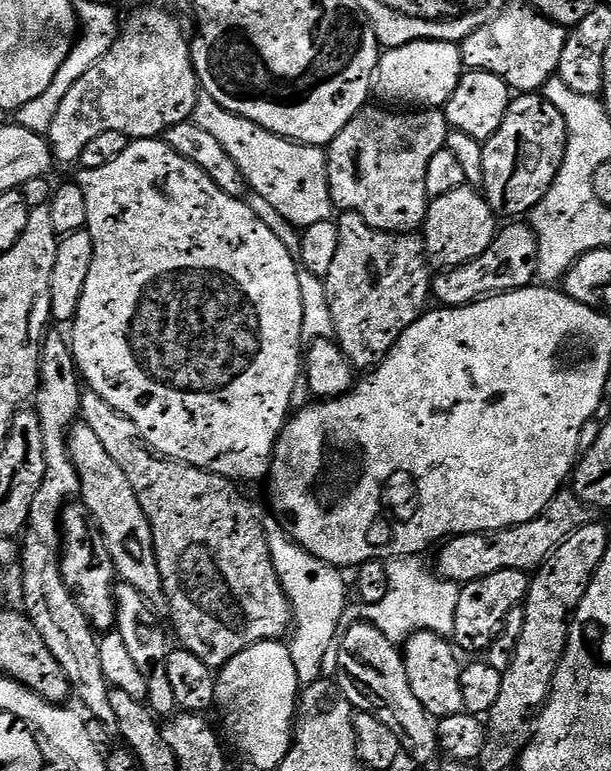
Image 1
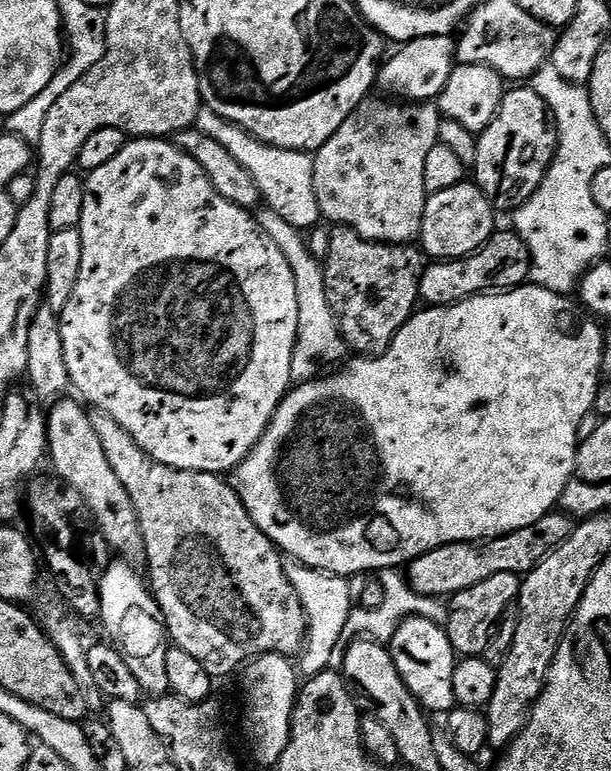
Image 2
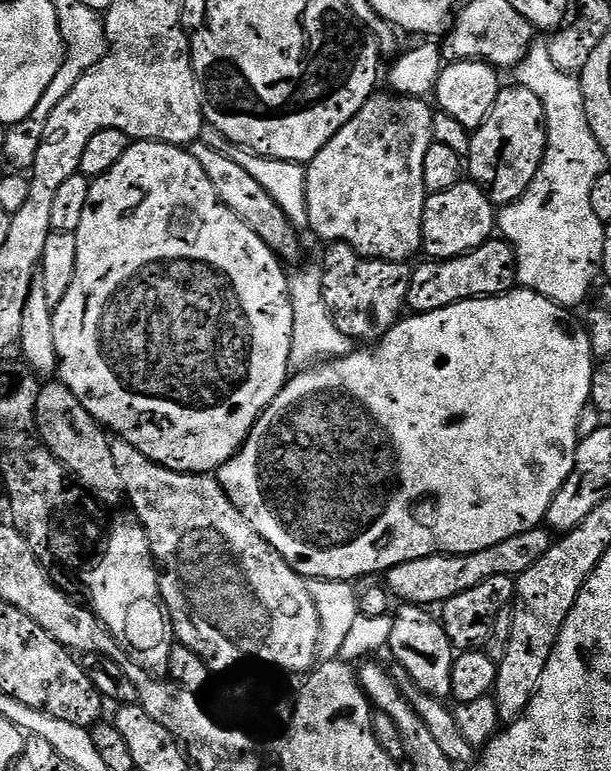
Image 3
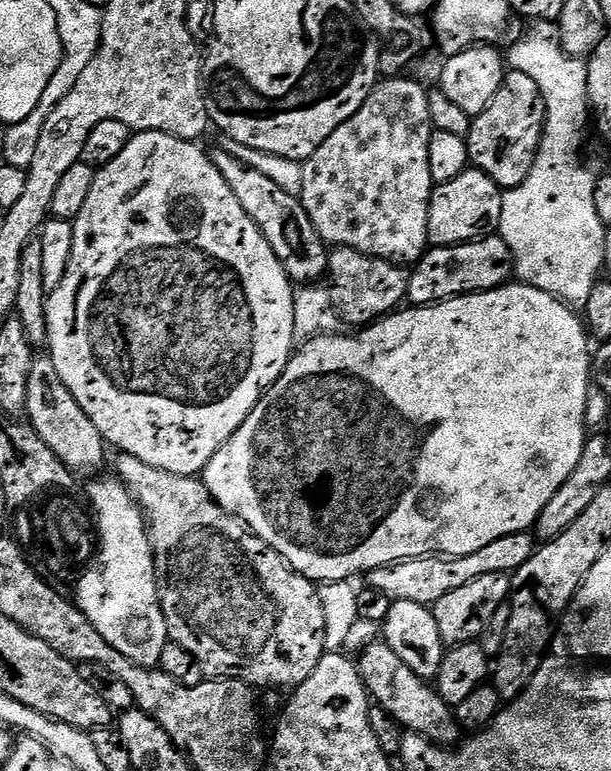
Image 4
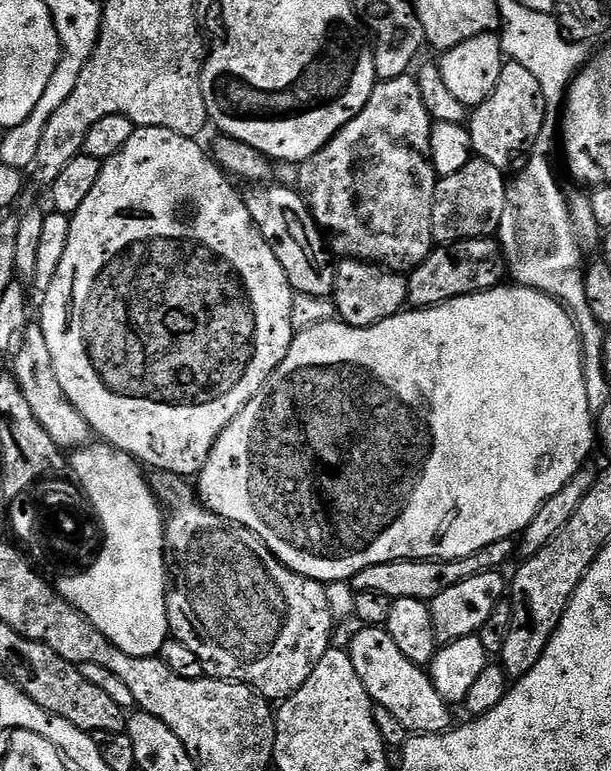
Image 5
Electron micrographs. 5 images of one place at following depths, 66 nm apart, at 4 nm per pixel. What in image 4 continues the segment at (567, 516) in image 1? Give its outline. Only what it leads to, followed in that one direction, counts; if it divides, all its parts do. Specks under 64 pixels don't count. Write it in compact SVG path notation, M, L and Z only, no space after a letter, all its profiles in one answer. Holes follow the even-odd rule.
M531 531L510 534L506 538L498 538L498 542L490 542L490 546L482 546L482 550L474 550L474 554L450 556L433 554L419 556L409 560L399 560L386 566L378 566L367 573L367 587L386 594L390 600L409 600L429 606L436 604L438 598L451 594L466 586L466 582L474 582L474 578L482 578L482 574L498 574L507 572L514 574L535 554L538 540Z

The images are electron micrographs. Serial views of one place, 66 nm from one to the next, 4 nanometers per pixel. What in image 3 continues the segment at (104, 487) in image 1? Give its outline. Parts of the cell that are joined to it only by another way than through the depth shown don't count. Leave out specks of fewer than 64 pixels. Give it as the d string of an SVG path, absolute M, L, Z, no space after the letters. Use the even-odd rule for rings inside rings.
M62 382L41 383L38 394L35 431L40 432L43 447L64 463L65 468L78 481L79 487L89 491L101 505L116 504L125 499L122 478L118 466L114 466L112 440L109 433L74 398L74 394Z

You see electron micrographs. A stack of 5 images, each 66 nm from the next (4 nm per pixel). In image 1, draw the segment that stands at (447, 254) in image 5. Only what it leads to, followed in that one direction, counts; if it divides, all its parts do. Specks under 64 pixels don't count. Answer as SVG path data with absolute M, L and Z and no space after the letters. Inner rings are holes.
M512 222L509 228L501 227L497 231L494 242L486 246L486 254L478 254L470 262L466 262L457 268L440 270L431 277L430 296L437 305L445 308L461 308L467 304L473 304L476 300L483 300L486 296L494 296L498 292L513 292L519 288L529 287L536 280L536 267L538 266L538 244L531 227L524 222Z

